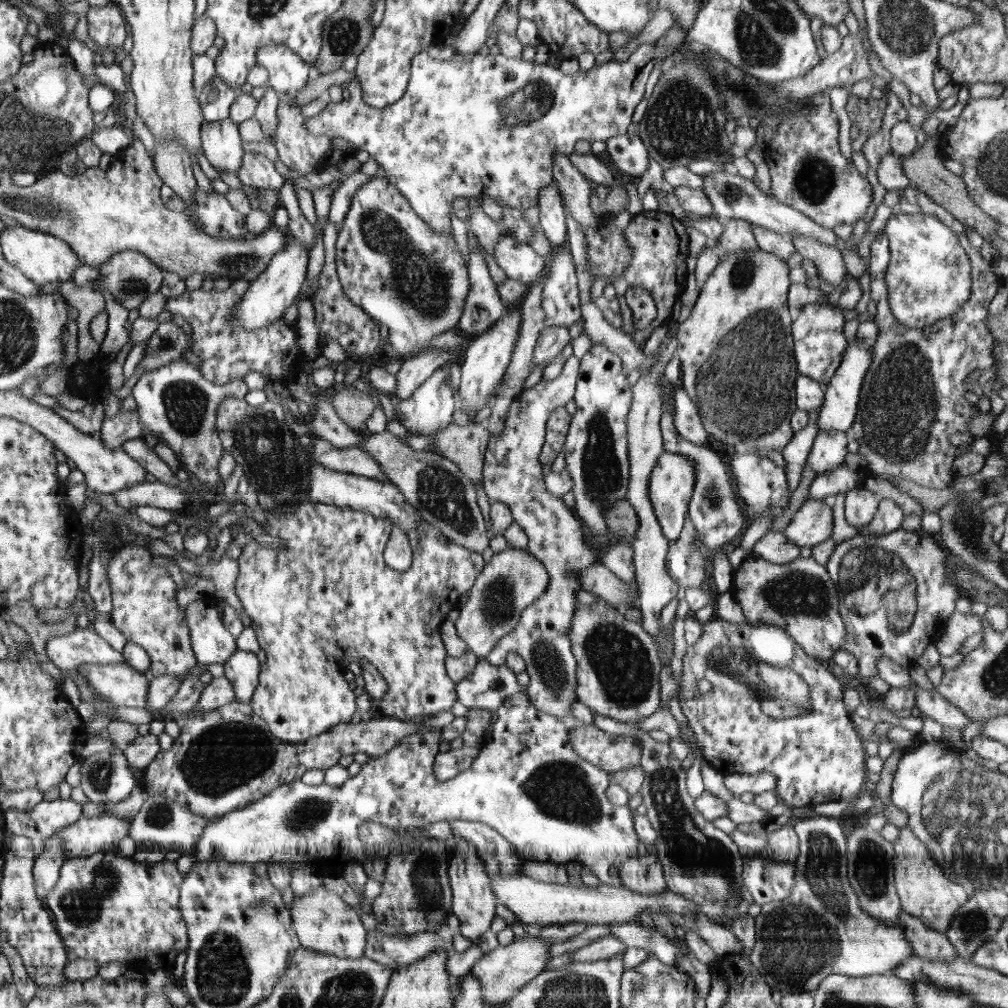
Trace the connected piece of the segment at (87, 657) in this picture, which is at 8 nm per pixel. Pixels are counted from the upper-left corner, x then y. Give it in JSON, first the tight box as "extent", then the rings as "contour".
{"extent":[45,627,125,674],"contour":[[[76,627],[73,633],[66,636],[52,636],[47,640],[45,649],[49,660],[53,662],[59,671],[66,674],[74,674],[78,666],[86,663],[118,665],[125,662],[124,656],[122,656],[120,652],[116,652],[116,650],[91,627]]]}

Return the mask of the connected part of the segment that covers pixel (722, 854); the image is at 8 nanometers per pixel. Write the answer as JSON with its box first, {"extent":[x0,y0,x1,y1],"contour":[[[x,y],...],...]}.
{"extent":[592,712,755,920],"contour":[[[592,712],[592,716],[594,725],[602,731],[632,735],[641,740],[641,767],[646,780],[640,791],[648,809],[645,815],[657,834],[654,845],[669,890],[695,902],[699,912],[709,919],[725,916],[732,920],[747,914],[749,906],[755,902],[742,876],[745,855],[730,835],[714,827],[712,821],[696,811],[695,799],[686,791],[686,771],[681,761],[672,756],[670,745],[652,739],[649,732],[637,729],[635,723],[622,722],[598,712]]]}

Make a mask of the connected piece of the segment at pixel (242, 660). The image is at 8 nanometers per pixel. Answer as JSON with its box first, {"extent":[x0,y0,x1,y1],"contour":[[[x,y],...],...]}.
{"extent":[224,651,262,703],"contour":[[[247,651],[236,652],[224,664],[226,678],[233,684],[235,700],[241,703],[250,702],[259,686],[259,675],[262,665],[257,654]]]}

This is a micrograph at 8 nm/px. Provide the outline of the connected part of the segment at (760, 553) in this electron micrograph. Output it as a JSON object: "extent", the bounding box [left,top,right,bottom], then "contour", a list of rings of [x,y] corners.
{"extent":[753,532,800,564],"contour":[[[784,532],[767,533],[753,547],[753,555],[774,564],[788,564],[800,557],[800,547],[788,542]]]}

